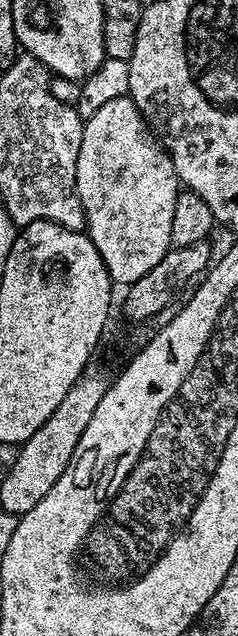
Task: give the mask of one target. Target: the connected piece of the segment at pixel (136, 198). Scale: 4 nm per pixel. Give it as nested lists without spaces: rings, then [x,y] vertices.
[[[130,97],[110,100],[98,112],[86,119],[82,132],[82,148],[78,148],[76,191],[82,200],[84,224],[88,238],[98,248],[113,283],[127,288],[142,280],[162,256],[171,250],[170,227],[174,225],[174,204],[178,200],[182,183],[176,174],[172,158],[152,132],[152,127]]]

